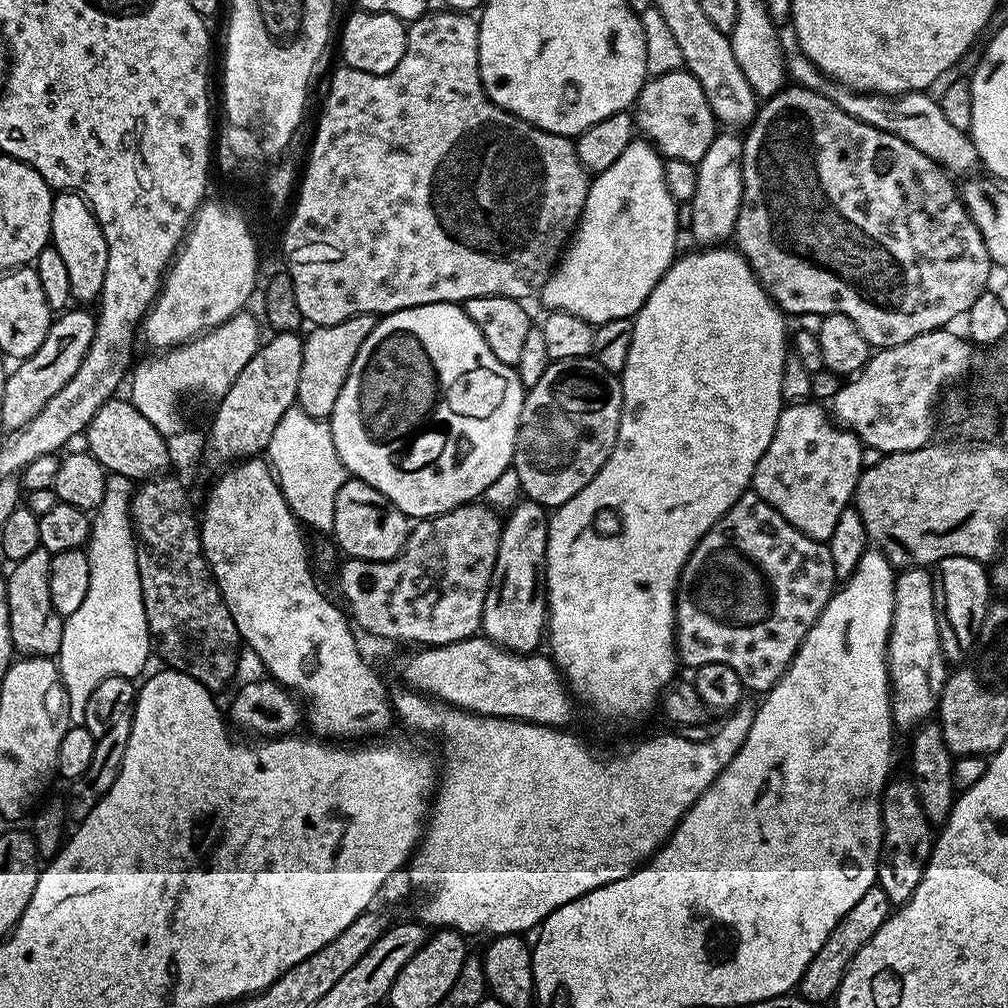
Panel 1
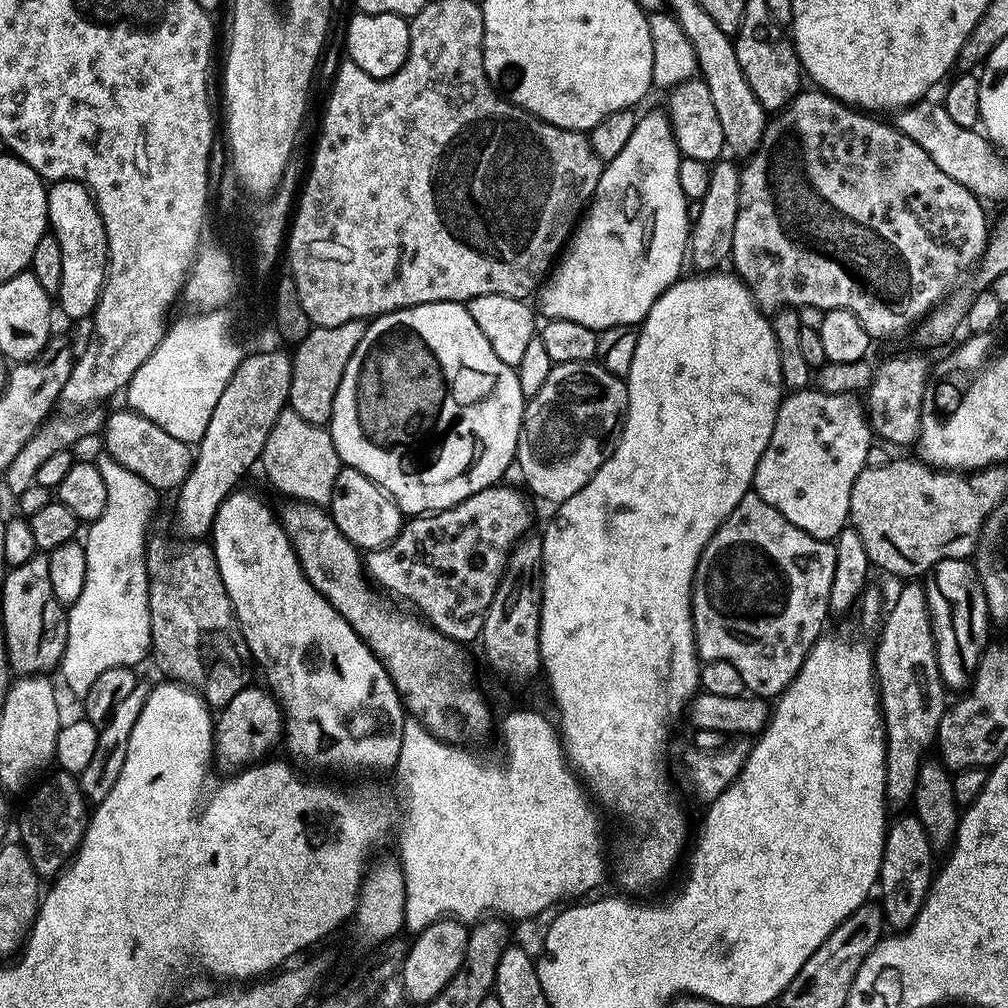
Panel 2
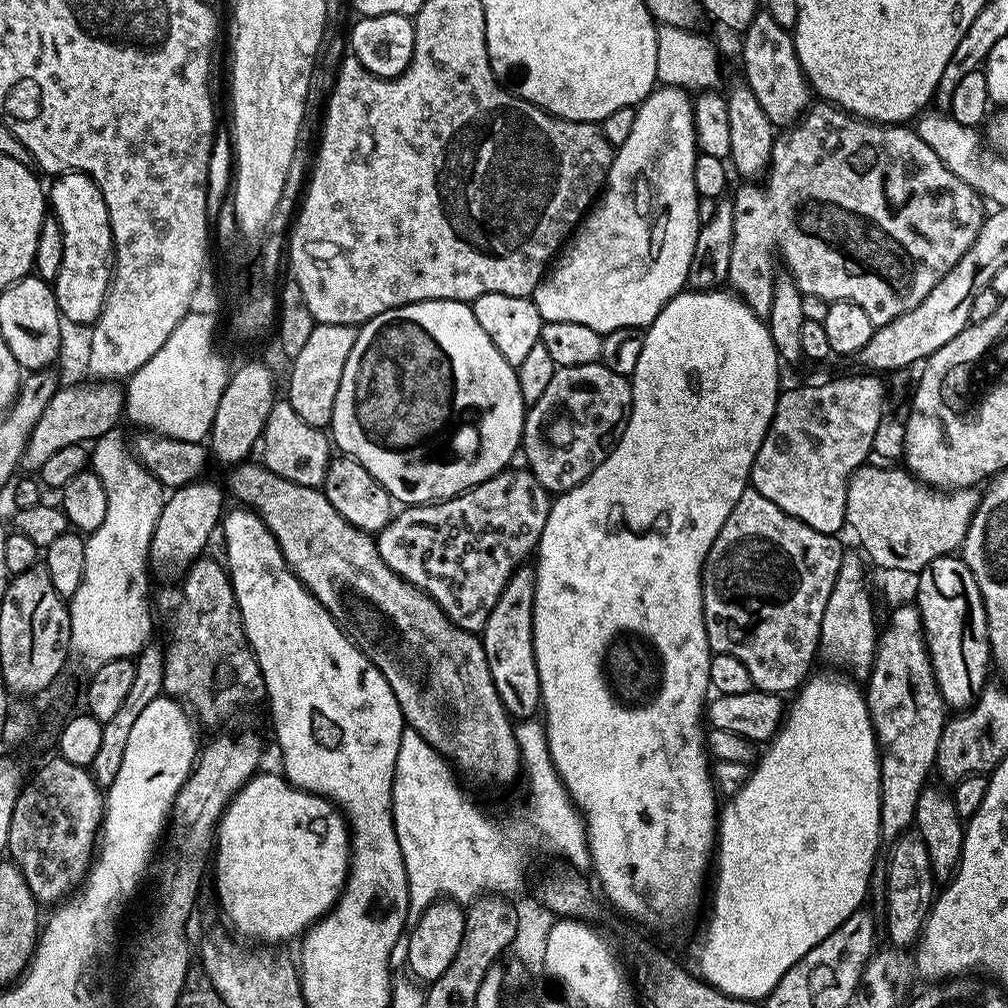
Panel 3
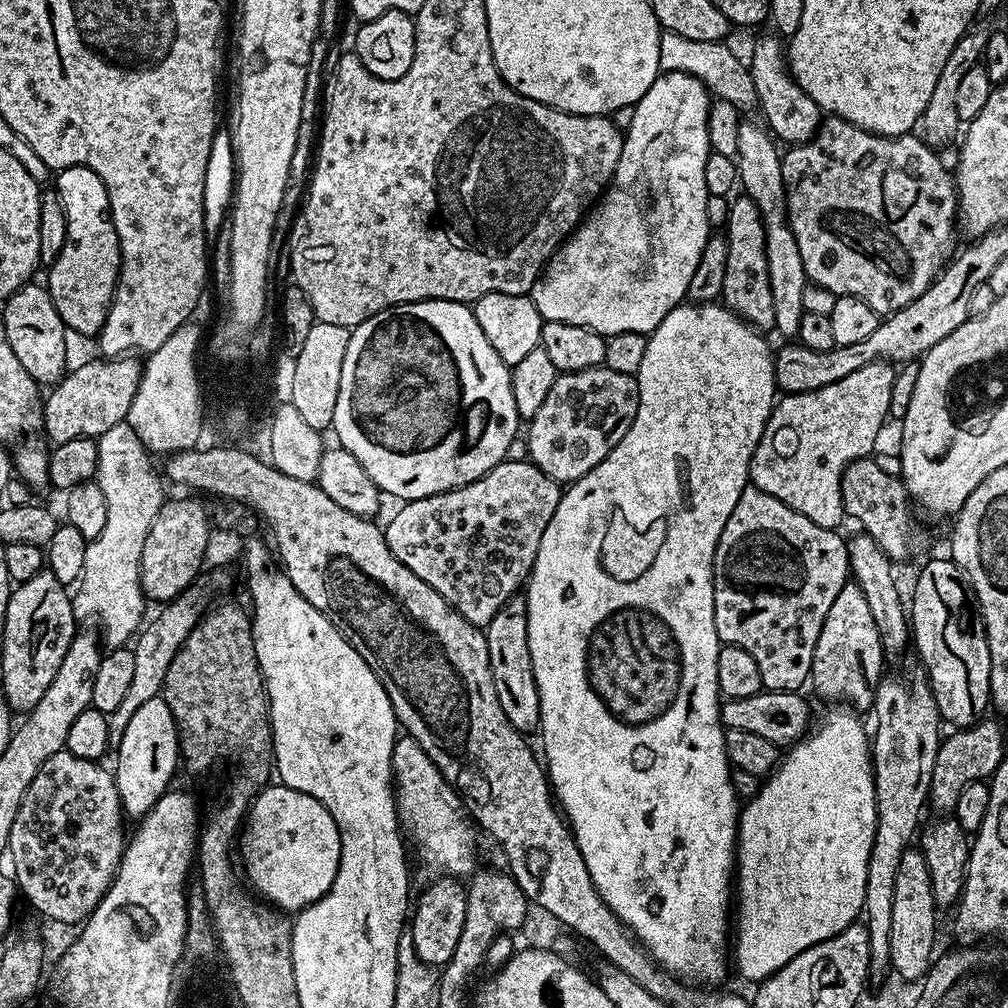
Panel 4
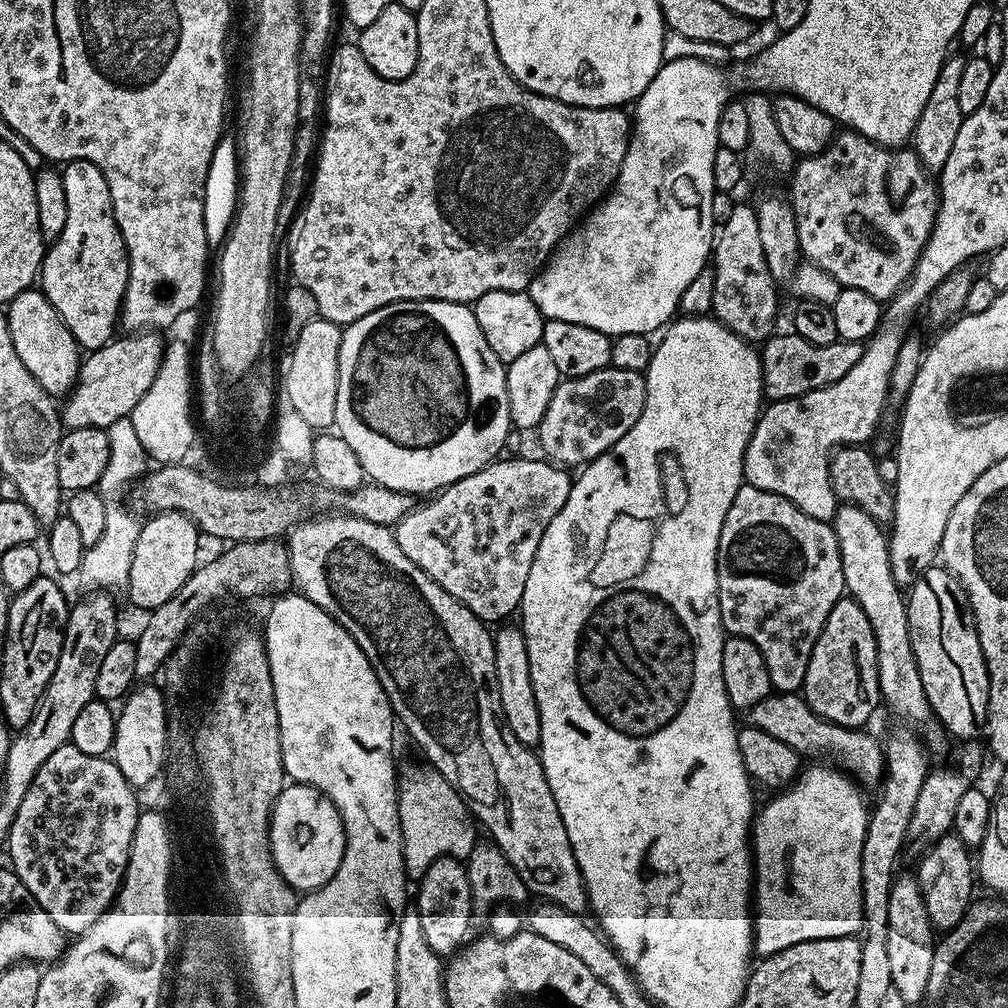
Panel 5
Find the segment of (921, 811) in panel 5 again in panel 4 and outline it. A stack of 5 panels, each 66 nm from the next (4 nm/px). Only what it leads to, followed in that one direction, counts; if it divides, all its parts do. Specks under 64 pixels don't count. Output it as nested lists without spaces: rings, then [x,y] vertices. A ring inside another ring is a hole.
[[[981,718],[977,724],[968,728],[952,730],[940,741],[938,758],[934,758],[934,778],[930,778],[928,804],[936,807],[940,814],[948,814],[955,809],[958,794],[975,780],[987,781],[998,766],[1006,759],[1004,752],[1004,728],[1001,721]]]

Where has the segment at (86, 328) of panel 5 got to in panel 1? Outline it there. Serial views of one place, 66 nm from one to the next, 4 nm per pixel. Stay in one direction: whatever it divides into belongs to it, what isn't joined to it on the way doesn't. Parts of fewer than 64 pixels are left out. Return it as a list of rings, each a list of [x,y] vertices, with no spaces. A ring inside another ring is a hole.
[[[57,191],[52,197],[52,238],[51,247],[58,250],[62,263],[66,265],[66,275],[70,278],[72,300],[76,302],[95,301],[102,290],[102,282],[106,278],[106,238],[102,234],[102,226],[96,221],[92,208],[78,192]]]

